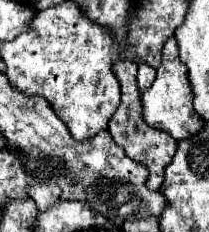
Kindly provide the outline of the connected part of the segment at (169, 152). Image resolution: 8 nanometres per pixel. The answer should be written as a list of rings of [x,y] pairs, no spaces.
[[[123,59],[123,61],[117,61],[113,69],[115,69],[115,75],[121,83],[121,105],[117,107],[117,111],[109,119],[109,133],[115,139],[115,143],[119,147],[123,147],[123,151],[129,159],[143,163],[149,169],[147,187],[159,189],[161,183],[163,183],[163,171],[175,155],[177,141],[169,133],[163,133],[163,131],[159,131],[159,129],[155,129],[155,127],[151,127],[143,121],[143,107],[141,107],[141,101],[139,101],[141,91],[137,89],[137,65],[133,61]]]

